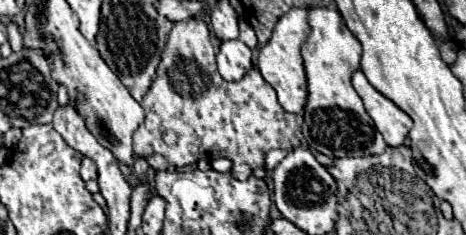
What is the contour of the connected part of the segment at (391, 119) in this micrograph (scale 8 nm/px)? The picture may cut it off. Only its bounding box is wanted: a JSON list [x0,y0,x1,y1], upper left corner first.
[352,69,412,147]

